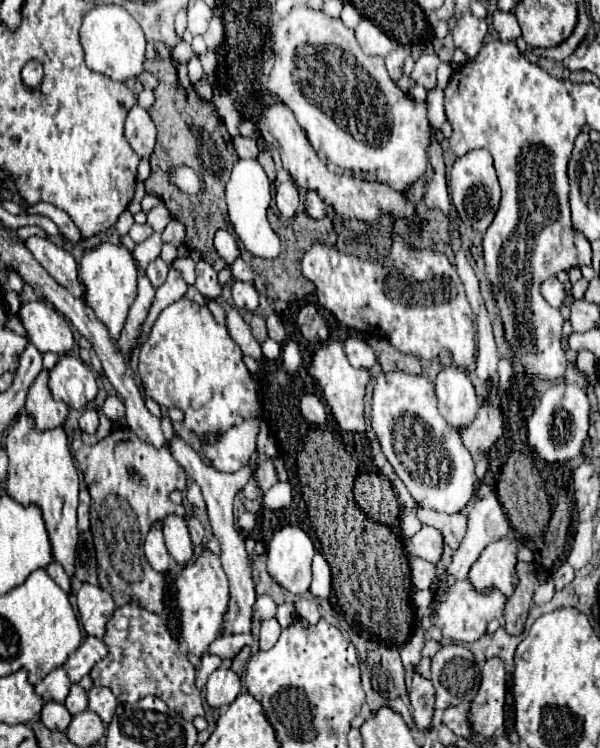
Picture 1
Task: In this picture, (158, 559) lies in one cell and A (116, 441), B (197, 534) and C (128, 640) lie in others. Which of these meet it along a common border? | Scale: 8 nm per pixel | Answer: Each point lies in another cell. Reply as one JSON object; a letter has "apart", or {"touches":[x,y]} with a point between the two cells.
{"A":{"touches":[143,553]},"B":"apart","C":"apart"}

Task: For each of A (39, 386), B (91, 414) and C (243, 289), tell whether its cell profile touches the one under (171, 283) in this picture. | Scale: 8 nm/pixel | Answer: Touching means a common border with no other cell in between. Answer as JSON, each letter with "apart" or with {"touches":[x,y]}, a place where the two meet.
{"A":"apart","B":"apart","C":"apart"}

